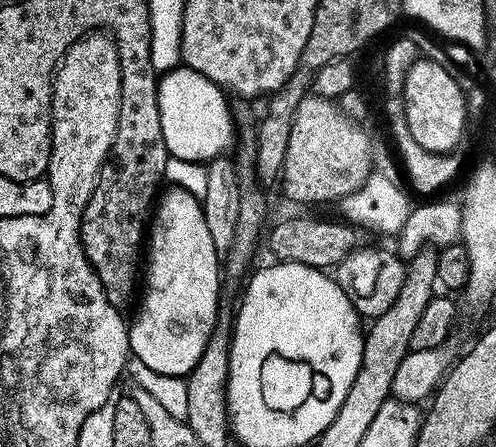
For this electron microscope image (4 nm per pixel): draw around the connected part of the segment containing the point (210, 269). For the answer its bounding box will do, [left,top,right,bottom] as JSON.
[128,187,222,367]

